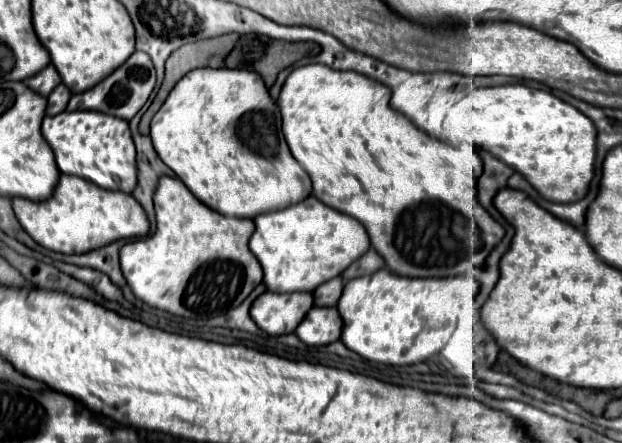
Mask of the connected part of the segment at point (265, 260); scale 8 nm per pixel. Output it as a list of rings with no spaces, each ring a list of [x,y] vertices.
[[[308,197],[292,207],[270,211],[254,219],[256,231],[250,237],[250,251],[264,269],[264,283],[274,293],[314,291],[324,281],[338,277],[344,269],[370,249],[366,229],[352,217]]]

